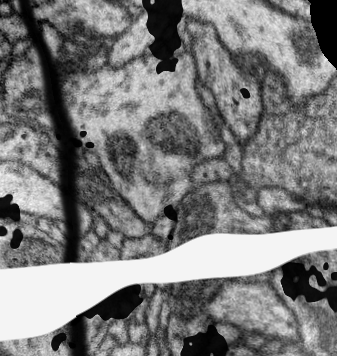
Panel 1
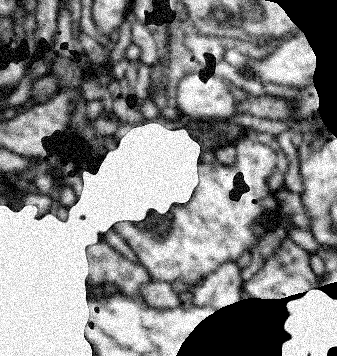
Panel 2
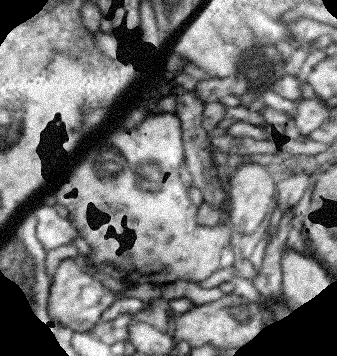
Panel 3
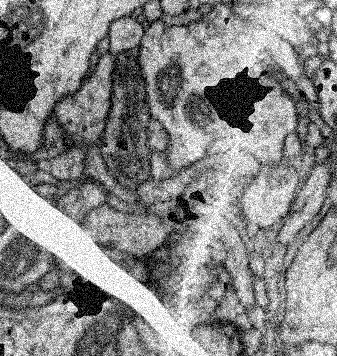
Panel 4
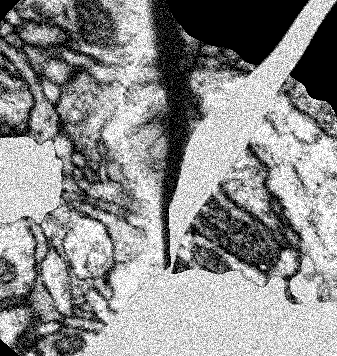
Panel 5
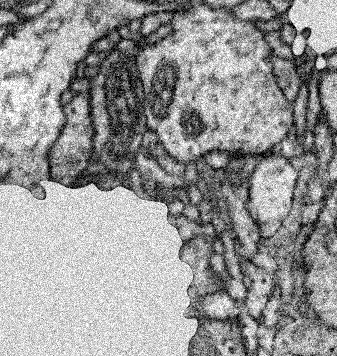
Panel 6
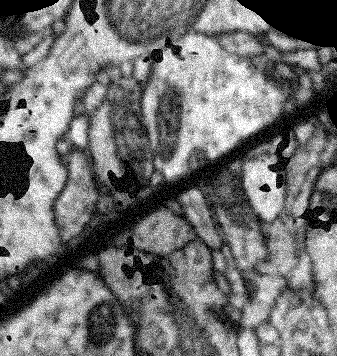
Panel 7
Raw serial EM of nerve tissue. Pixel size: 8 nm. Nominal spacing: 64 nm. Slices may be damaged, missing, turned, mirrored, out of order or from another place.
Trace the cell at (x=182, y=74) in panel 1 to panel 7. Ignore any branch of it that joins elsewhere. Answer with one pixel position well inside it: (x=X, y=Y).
(x=210, y=120)

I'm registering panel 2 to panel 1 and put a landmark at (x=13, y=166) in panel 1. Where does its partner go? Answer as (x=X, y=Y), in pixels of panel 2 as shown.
(x=297, y=84)

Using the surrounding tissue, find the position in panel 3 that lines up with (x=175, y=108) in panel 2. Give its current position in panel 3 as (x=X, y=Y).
(x=231, y=158)

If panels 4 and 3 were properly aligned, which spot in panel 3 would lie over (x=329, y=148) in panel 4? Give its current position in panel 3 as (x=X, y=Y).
(x=254, y=282)

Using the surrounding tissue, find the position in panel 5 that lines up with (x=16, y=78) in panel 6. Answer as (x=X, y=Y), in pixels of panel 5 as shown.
(x=328, y=175)

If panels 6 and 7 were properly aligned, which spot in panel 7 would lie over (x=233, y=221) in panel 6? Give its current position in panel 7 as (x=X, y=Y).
(x=223, y=227)

